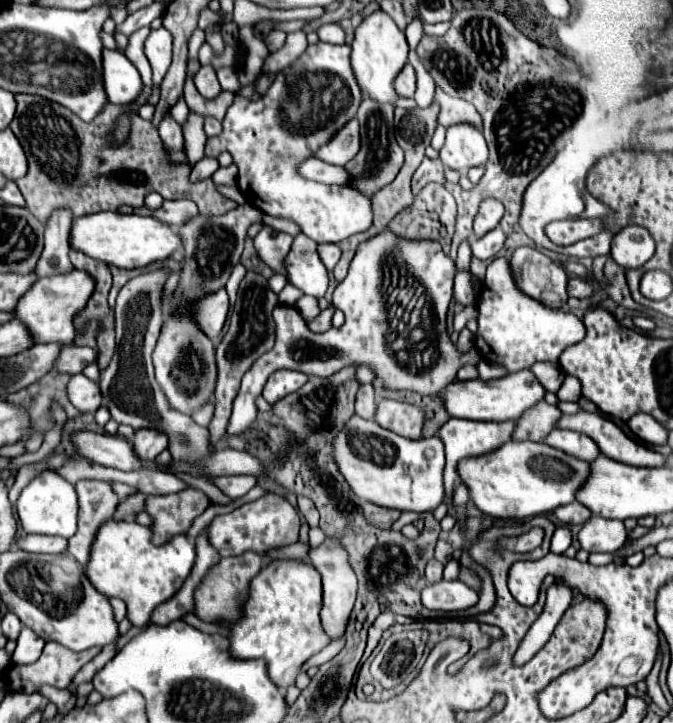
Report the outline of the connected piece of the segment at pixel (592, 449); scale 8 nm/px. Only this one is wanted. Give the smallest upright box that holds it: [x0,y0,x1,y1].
[544,429,600,461]

